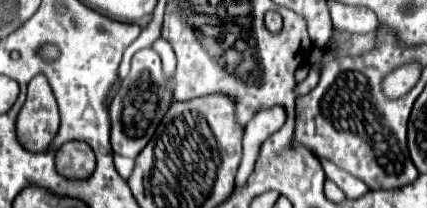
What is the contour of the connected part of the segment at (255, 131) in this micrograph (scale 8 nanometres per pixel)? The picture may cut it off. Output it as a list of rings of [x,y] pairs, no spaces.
[[[271,107],[271,109],[263,109],[259,111],[245,127],[245,137],[243,137],[243,161],[239,165],[237,177],[235,177],[235,185],[241,187],[247,183],[249,175],[253,173],[255,161],[257,161],[259,150],[263,141],[275,133],[283,121],[286,120],[286,113],[281,107]]]

